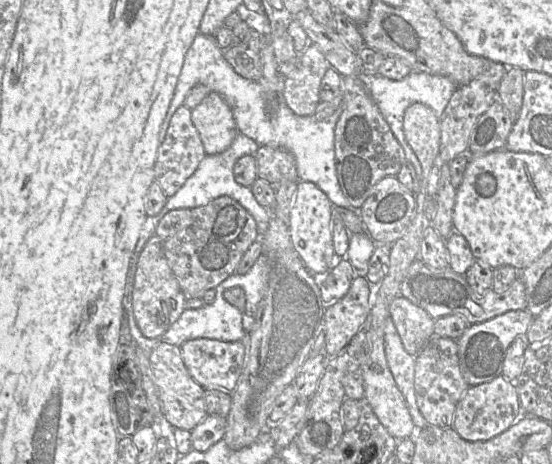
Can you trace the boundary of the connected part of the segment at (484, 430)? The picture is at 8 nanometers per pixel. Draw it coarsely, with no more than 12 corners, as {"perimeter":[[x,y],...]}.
{"perimeter":[[502,374],[469,386],[453,429],[487,441],[522,415],[515,385]]}

